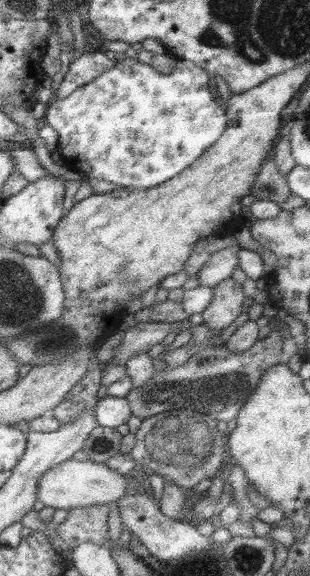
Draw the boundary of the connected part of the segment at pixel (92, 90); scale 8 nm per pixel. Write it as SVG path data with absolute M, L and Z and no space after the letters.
M120 56L116 64L108 71L105 71L103 75L99 75L97 79L93 79L93 81L79 87L65 99L54 99L49 102L42 124L51 126L57 132L59 137L57 147L62 151L63 165L67 166L68 169L76 171L79 174L89 175L89 177L104 179L113 185L117 185L117 188L131 190L131 192L143 192L156 187L163 183L163 181L167 181L167 179L171 179L184 169L187 169L197 158L201 157L201 154L204 153L207 147L211 147L217 139L221 138L223 132L225 132L225 128L227 128L227 115L225 115L225 109L213 97L214 93L210 88L212 81L213 75L198 67L194 62L178 60L175 69L169 75L163 75L163 73L159 73L153 67L147 65L147 63L141 63L137 59Z

